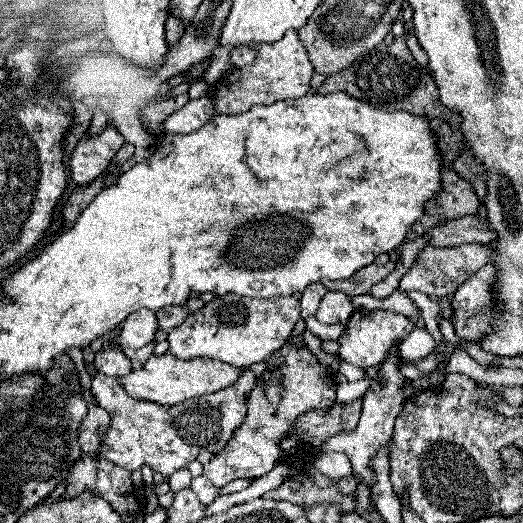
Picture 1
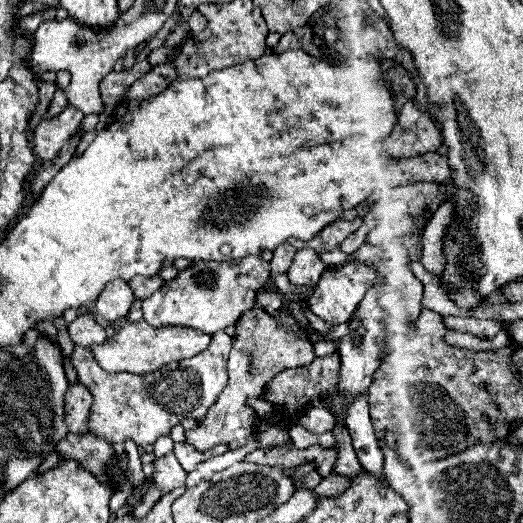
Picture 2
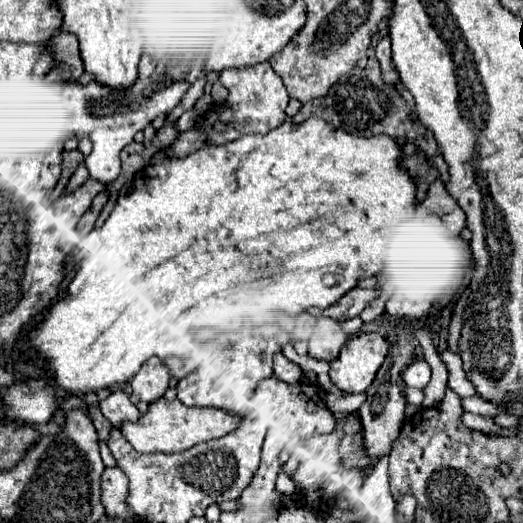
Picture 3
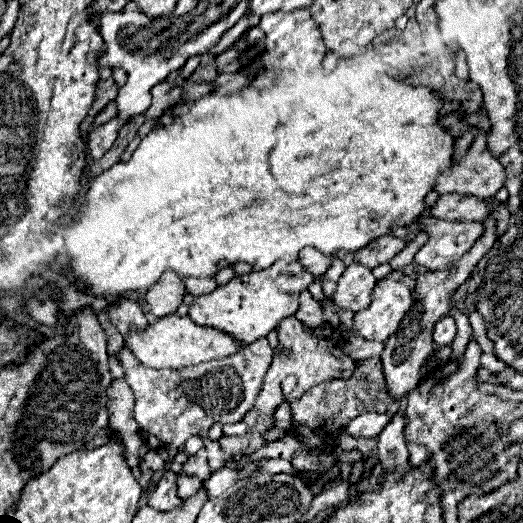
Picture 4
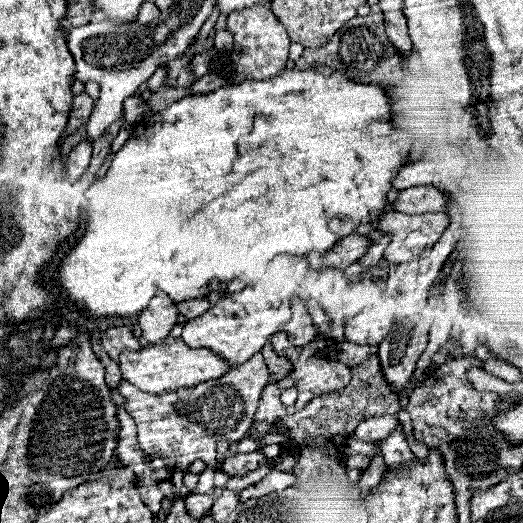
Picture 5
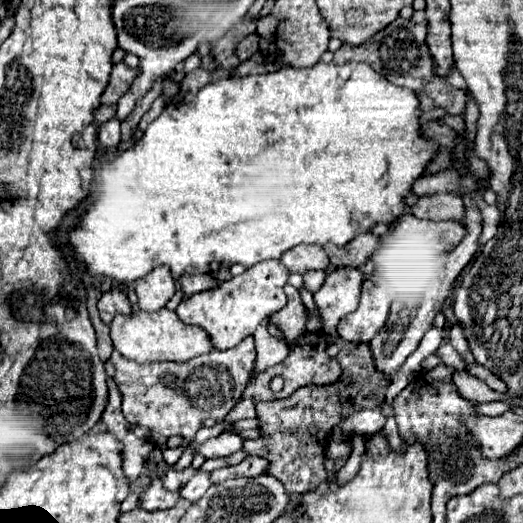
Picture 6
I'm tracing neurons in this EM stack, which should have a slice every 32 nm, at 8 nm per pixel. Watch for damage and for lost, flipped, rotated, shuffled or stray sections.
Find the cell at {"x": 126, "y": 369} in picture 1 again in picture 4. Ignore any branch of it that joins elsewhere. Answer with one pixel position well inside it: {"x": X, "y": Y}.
{"x": 127, "y": 313}

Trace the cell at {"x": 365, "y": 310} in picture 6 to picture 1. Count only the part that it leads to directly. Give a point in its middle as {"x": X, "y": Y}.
{"x": 369, "y": 336}

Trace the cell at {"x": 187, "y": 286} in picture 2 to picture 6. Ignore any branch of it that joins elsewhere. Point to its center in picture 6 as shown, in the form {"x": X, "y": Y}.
{"x": 230, "y": 313}

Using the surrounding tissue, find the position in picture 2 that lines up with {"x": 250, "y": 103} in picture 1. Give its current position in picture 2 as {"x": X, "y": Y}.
{"x": 208, "y": 67}

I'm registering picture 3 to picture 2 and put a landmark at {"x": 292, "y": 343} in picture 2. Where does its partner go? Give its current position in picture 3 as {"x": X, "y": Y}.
{"x": 313, "y": 412}

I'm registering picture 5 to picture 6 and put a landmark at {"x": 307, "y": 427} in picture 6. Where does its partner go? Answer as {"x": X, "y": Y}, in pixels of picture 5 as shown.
{"x": 324, "y": 438}

